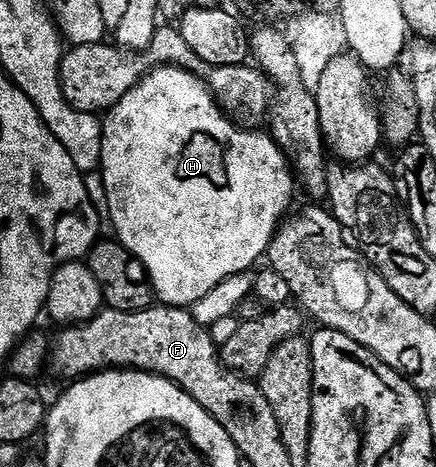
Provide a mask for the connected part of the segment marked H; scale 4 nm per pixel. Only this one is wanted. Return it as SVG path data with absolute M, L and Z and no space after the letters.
M161 66L153 68L143 80L137 82L128 93L119 100L107 113L103 121L102 158L99 171L104 178L106 190L106 213L112 219L115 239L144 267L147 279L150 281L155 299L161 305L173 308L188 308L199 300L204 300L223 280L244 272L247 268L255 269L259 260L265 259L268 247L276 236L278 225L289 215L288 207L292 204L292 184L294 188L294 173L275 140L267 131L249 130L237 126L225 116L219 104L213 100L211 92L203 81L197 79L192 72L184 68L169 68Z

